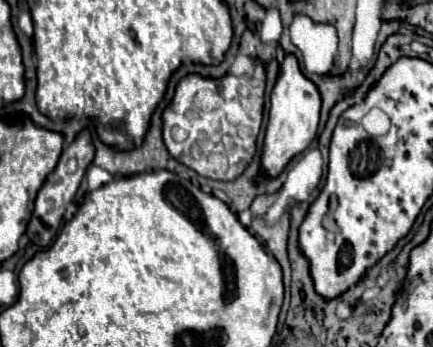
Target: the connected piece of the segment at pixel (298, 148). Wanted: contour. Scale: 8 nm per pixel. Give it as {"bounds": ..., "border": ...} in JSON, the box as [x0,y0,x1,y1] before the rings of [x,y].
{"bounds":[261,54,321,176],"border":[[[285,54],[279,68],[277,84],[271,92],[269,124],[265,132],[265,146],[261,158],[261,170],[265,174],[277,176],[293,156],[303,152],[313,142],[319,126],[319,108],[321,108],[319,88],[301,72],[297,58],[293,54]]]}

